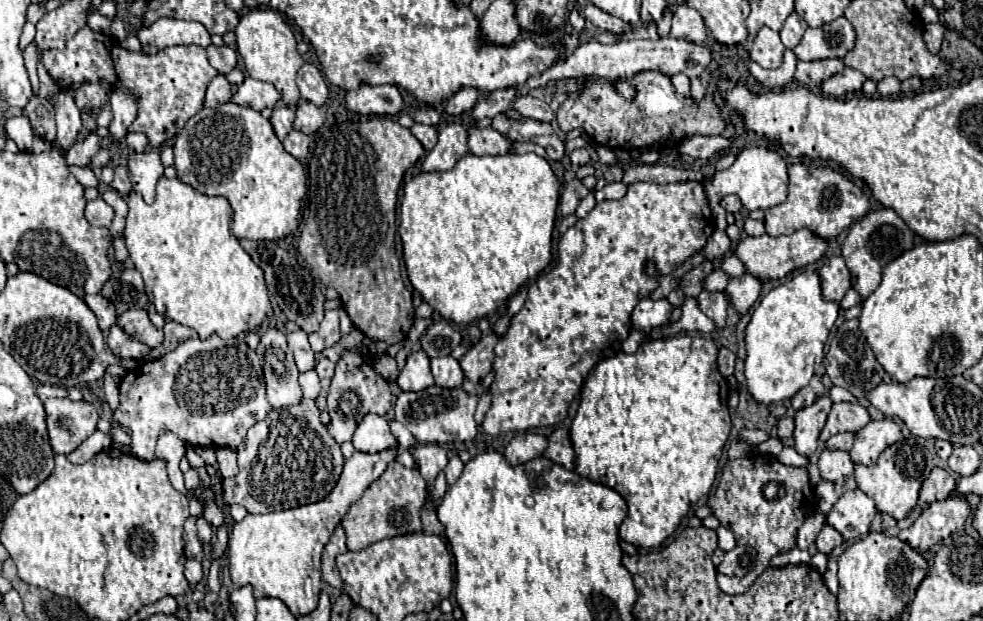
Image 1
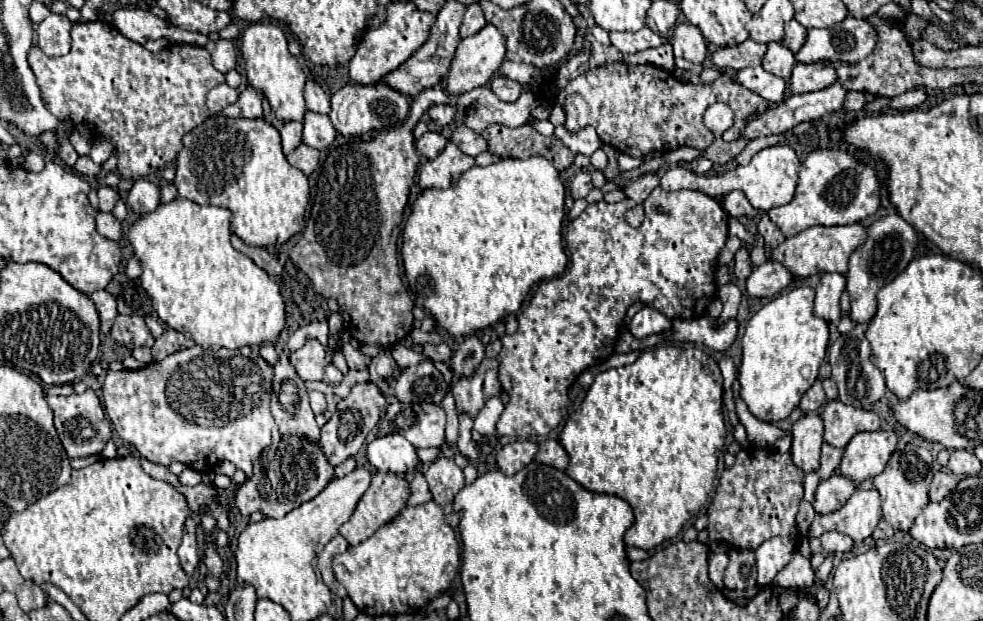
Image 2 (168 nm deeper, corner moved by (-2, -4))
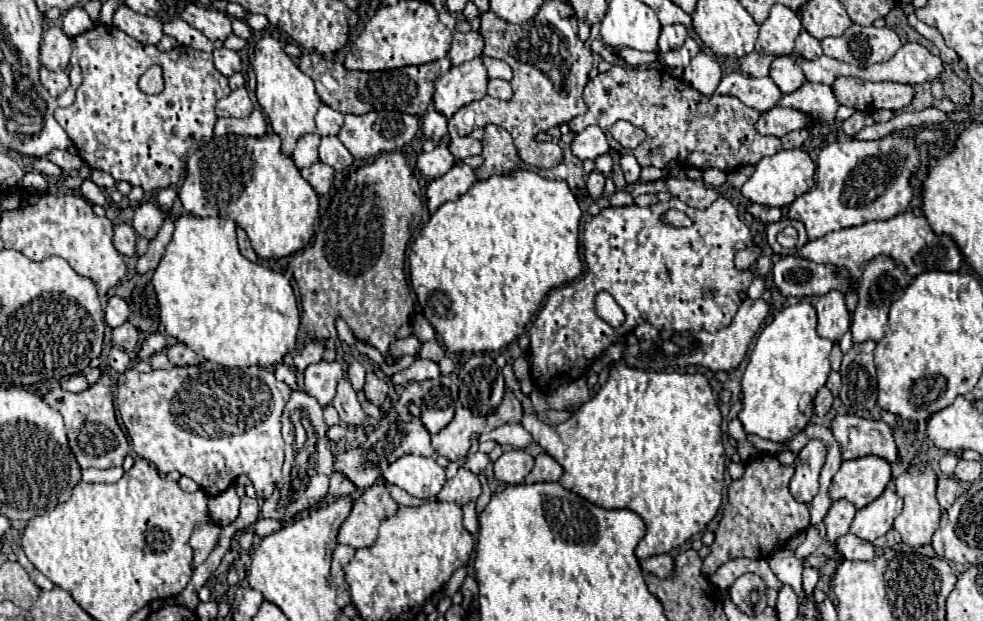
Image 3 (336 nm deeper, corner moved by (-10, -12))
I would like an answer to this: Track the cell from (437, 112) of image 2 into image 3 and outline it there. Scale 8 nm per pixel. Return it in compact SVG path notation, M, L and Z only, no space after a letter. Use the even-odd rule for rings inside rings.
M429 109L423 117L423 127L421 127L423 137L439 143L439 139L443 139L447 135L447 121L449 119L445 115L437 113L435 109Z

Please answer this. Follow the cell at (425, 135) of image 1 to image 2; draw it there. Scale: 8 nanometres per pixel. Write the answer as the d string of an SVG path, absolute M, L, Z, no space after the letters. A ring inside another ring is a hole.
M427 131L421 139L417 139L415 145L417 145L417 151L421 155L425 155L427 159L435 159L441 153L441 149L445 147L445 143L447 143L447 139L441 133Z

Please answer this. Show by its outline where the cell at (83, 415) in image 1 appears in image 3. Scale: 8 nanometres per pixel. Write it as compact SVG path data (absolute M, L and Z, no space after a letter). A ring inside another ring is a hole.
M103 373L97 383L93 383L81 393L69 393L69 391L63 391L61 387L55 387L45 393L43 401L63 415L69 447L75 453L75 459L81 465L81 469L87 469L87 467L111 469L111 467L123 465L123 459L129 453L129 443L115 419L111 377L107 373Z

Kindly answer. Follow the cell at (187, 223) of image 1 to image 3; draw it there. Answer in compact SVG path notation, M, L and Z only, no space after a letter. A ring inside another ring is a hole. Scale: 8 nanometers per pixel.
M181 215L175 221L173 239L167 245L167 251L151 279L159 301L159 317L171 337L185 343L197 355L209 361L215 361L223 367L271 367L295 349L301 319L297 299L289 279L263 267L261 263L245 259L239 253L235 229L237 225L223 217L197 219L191 215Z

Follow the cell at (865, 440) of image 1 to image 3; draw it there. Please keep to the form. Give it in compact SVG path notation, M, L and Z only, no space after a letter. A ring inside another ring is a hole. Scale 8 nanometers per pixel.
M859 457L853 461L843 461L841 469L835 473L829 497L831 501L845 499L863 509L875 501L891 479L891 465L881 461L881 457Z

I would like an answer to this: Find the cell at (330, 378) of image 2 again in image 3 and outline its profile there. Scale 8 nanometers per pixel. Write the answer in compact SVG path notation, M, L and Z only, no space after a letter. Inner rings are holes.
M343 379L341 385L337 387L337 395L333 399L333 407L337 409L341 421L345 421L349 429L363 427L363 423L367 419L367 413L363 411L361 403L357 399L357 393L353 391L349 379Z

